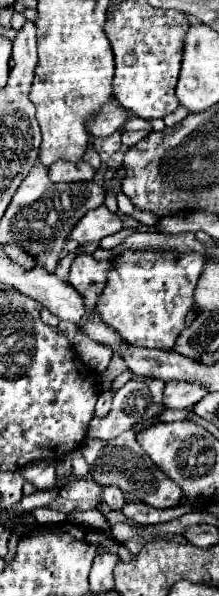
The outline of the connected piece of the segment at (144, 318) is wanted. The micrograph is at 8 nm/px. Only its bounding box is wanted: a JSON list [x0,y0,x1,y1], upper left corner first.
[97,250,203,350]

